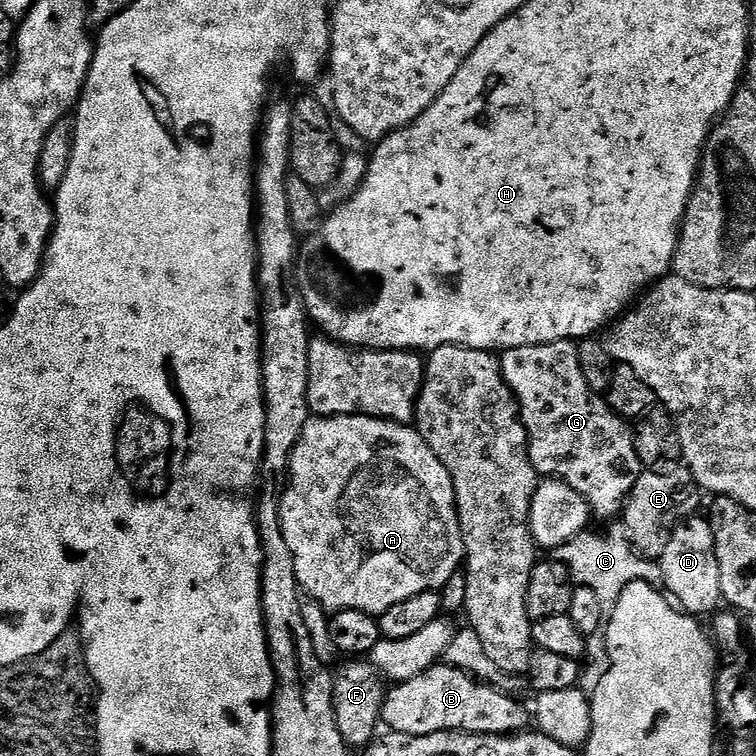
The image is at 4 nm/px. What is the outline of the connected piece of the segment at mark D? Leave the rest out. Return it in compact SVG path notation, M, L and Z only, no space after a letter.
M696 514L677 523L658 563L667 595L688 615L704 618L721 607L722 578L718 574L718 554L714 550L712 525L705 517L703 520L700 514Z

